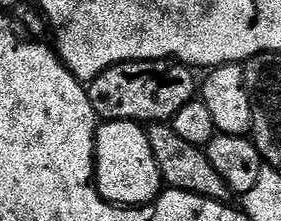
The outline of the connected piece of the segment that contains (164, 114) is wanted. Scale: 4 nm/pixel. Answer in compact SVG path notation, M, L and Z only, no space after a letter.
M133 60L112 66L92 82L90 99L103 121L170 122L200 88L195 69L169 60Z

